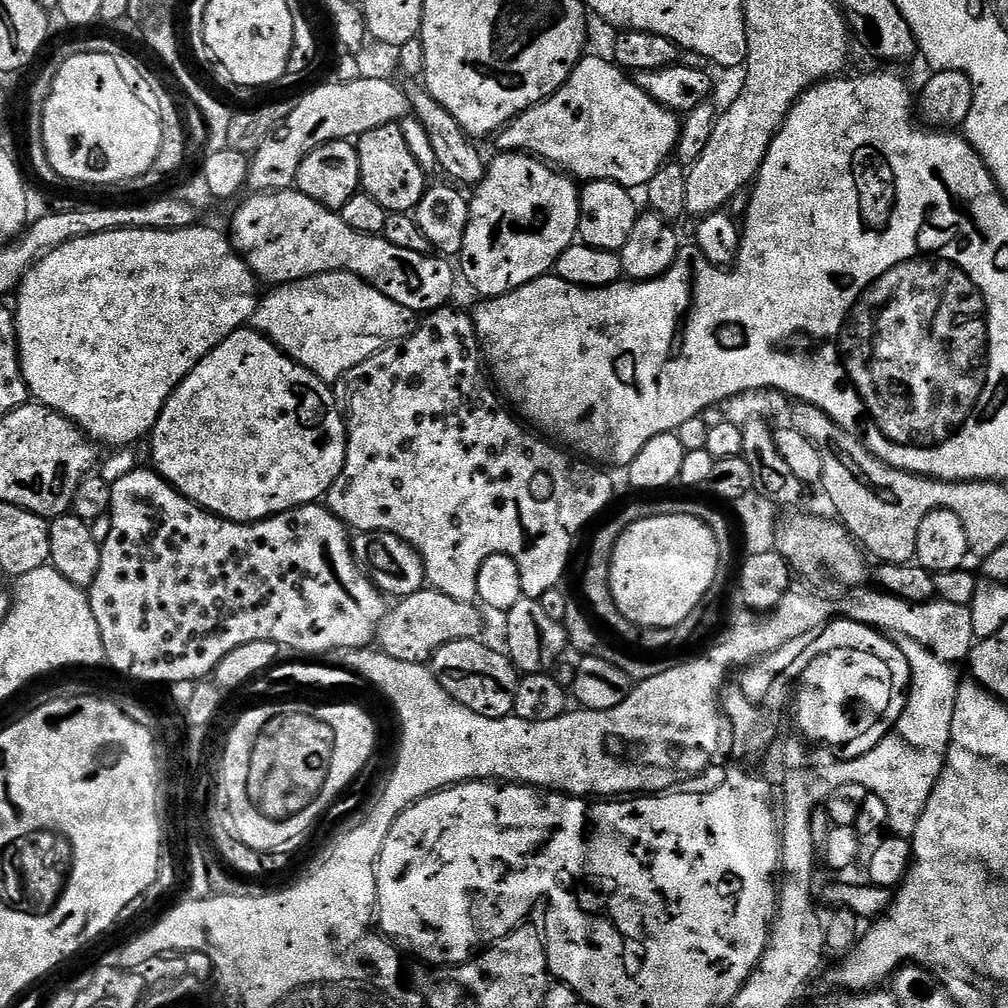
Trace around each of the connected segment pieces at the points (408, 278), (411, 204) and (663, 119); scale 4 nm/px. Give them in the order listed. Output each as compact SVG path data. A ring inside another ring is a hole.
M298 190L258 192L249 197L249 200L239 201L241 204L232 216L230 239L233 248L248 263L248 269L257 281L264 283L265 280L268 286L279 286L307 276L327 272L349 272L374 286L374 290L386 294L386 298L398 302L398 306L406 306L413 314L434 312L451 301L448 299L456 288L458 272L453 265L453 269L448 265L451 263L445 257L439 254L414 254L414 250L402 250L402 246L394 246L394 242L384 239L383 235L359 233L343 221L339 211L314 202L314 198Z
M400 124L378 126L359 136L355 145L360 163L362 192L384 207L388 214L411 213L415 210L426 191L426 174L420 169L418 162L414 162L414 154L410 154L410 146L406 146Z
M588 54L578 61L576 69L553 96L515 116L500 129L495 140L500 152L525 151L559 166L577 181L609 180L621 184L623 188L637 190L648 185L661 166L673 159L680 131L681 121L677 113L654 102L654 98L646 95L625 69L617 68L611 59L603 60L600 56Z

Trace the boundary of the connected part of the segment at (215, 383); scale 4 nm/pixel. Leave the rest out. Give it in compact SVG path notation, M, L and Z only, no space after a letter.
M245 326L230 334L213 352L206 354L186 374L186 378L172 389L170 398L160 411L150 433L152 440L151 467L159 472L176 491L181 492L187 500L197 504L213 516L221 516L223 520L235 520L237 524L251 524L257 520L266 520L270 516L277 516L280 512L290 512L294 508L301 508L303 504L315 504L321 498L327 497L330 486L338 478L342 466L346 462L346 446L348 445L348 429L345 417L336 409L336 400L325 381L319 380L310 370L306 370L298 362L294 362L275 348L260 332Z

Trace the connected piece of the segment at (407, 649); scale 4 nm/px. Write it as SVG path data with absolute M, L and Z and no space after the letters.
M431 586L397 599L393 604L396 605L393 608L391 605L390 611L382 618L375 643L379 651L390 658L398 658L398 662L427 665L442 646L455 640L477 639L484 628L481 609L475 603L458 602L450 598L450 594L442 594Z

